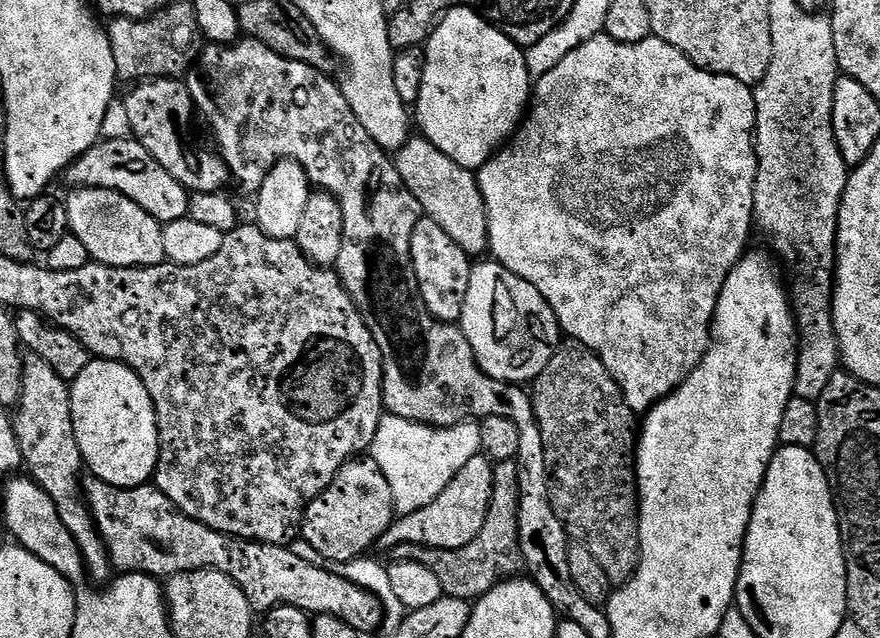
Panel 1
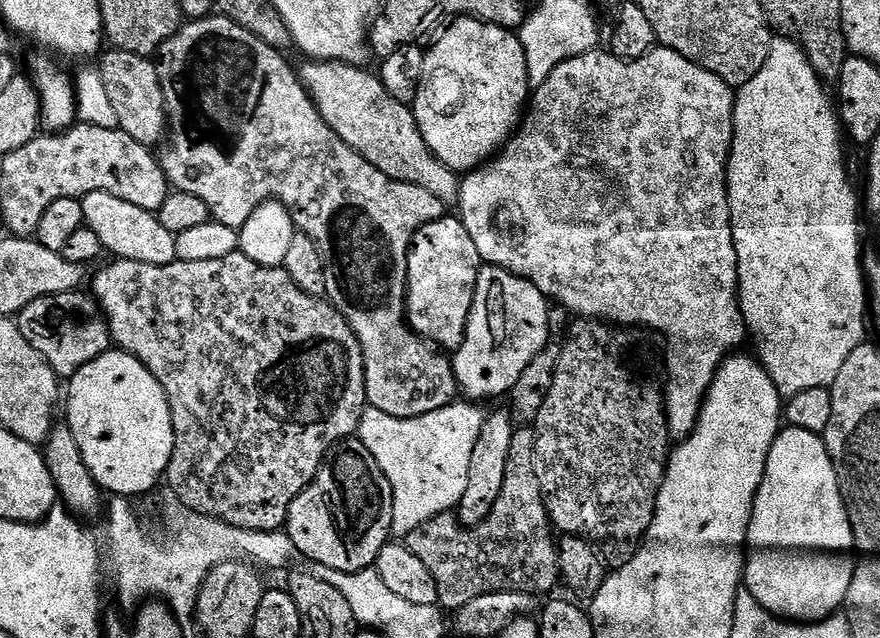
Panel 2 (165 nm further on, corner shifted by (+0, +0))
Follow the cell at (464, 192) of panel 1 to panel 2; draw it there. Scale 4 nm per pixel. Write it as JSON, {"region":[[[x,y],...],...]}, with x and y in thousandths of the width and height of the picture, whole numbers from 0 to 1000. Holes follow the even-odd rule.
{"region":[[[350,94],[339,107],[345,139],[355,150],[355,158],[366,179],[370,197],[375,197],[375,204],[380,204],[380,210],[384,210],[384,216],[389,216],[393,229],[411,241],[411,248],[416,248],[420,260],[434,266],[434,273],[452,285],[480,292],[480,298],[493,304],[493,310],[498,310],[506,323],[517,321],[523,310],[524,277],[513,270],[502,254],[498,254],[489,229],[484,229],[475,204],[472,174],[465,165],[452,160],[452,154],[443,154],[443,147],[439,147],[439,135],[434,135],[431,118],[426,111],[417,113],[418,110],[414,103],[390,100],[383,94]]]}

